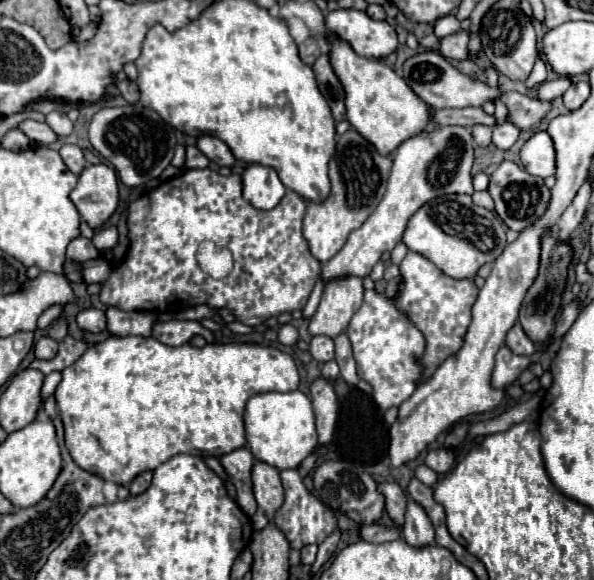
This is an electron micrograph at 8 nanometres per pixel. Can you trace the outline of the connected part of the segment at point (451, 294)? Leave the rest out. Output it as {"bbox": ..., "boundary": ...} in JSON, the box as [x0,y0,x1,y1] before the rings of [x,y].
{"bbox":[396,252,480,382],"boundary":[[[408,252],[400,262],[400,274],[404,280],[404,288],[396,298],[396,306],[422,332],[426,340],[424,354],[418,360],[418,364],[422,366],[420,382],[426,382],[448,356],[454,356],[462,348],[466,330],[470,326],[470,310],[478,298],[480,288],[474,284],[474,278],[450,278],[436,264],[416,252]]]}

